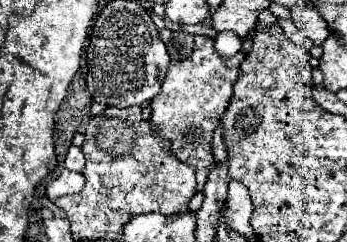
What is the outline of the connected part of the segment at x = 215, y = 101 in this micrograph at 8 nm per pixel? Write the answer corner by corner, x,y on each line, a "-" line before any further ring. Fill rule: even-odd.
195,36
195,46
189,58
171,62
161,92
151,102
151,126
157,138
169,140
171,154
195,168
197,172
197,192
203,192
209,170
213,168
211,138
213,130
219,126
223,112
229,106
233,84
239,74
239,64
245,58
243,52
237,52
229,58
223,58
215,52
215,38

